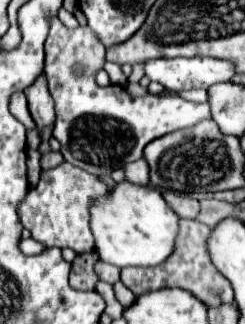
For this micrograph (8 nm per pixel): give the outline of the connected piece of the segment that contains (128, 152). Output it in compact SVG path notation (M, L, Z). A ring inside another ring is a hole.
M52 20L52 28L48 32L48 38L46 38L46 62L44 62L44 74L48 78L48 90L50 90L50 96L54 98L54 104L56 104L56 126L54 126L54 132L52 136L62 144L62 156L66 162L70 162L72 166L78 166L78 168L84 168L96 176L108 176L112 170L116 168L124 168L126 164L142 158L142 150L148 142L168 134L168 132L176 132L176 130L182 130L182 128L192 128L196 126L198 122L202 120L210 120L212 114L210 114L210 106L208 104L196 104L196 102L188 102L184 98L180 98L176 92L168 92L168 94L162 94L162 96L152 96L152 94L146 94L146 96L136 96L132 98L126 88L122 86L98 86L94 82L94 74L98 70L96 62L102 62L104 60L104 44L100 44L100 40L96 40L96 34L90 32L88 26L80 26L76 30L70 30L70 28L64 28L64 24L56 20ZM74 64L84 64L86 70L76 76L72 72Z

